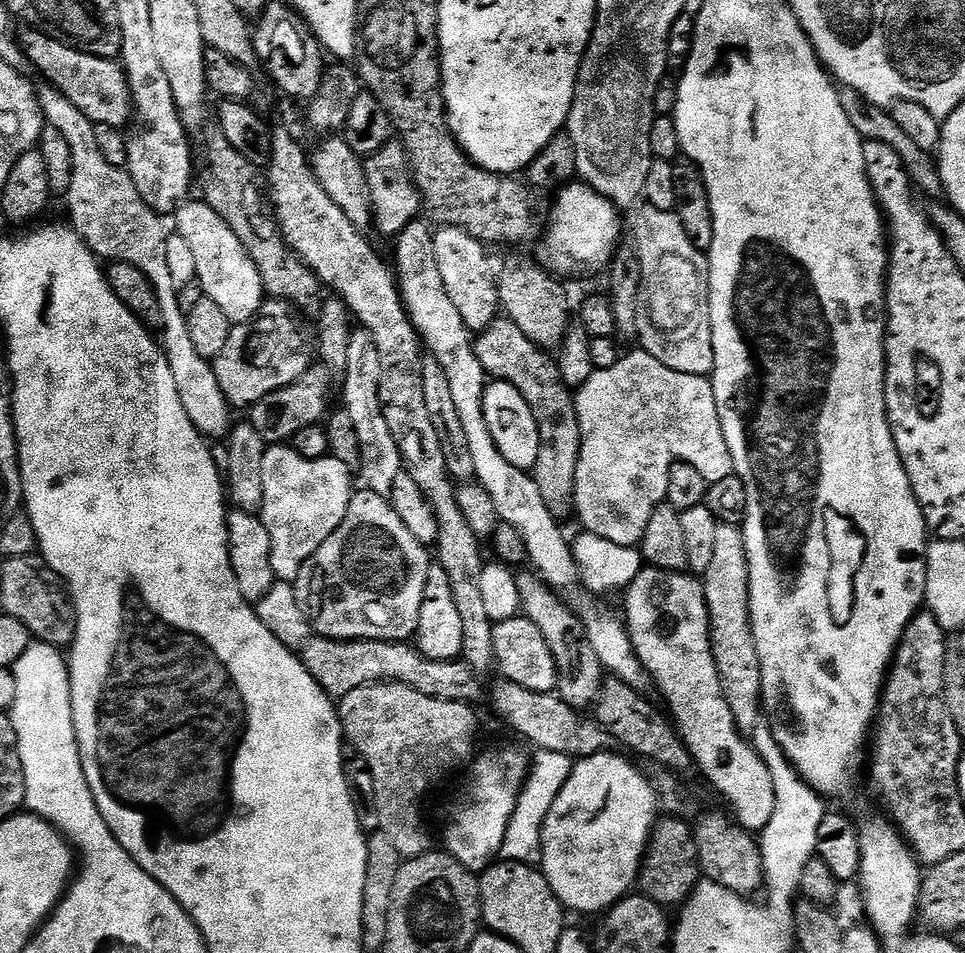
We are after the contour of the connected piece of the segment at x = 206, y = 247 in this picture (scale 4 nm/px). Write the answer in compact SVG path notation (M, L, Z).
M185 202L176 209L175 231L183 240L190 242L190 250L194 252L194 266L196 267L196 280L203 295L207 299L218 302L222 310L226 310L233 325L247 324L249 320L256 319L260 307L266 303L264 283L256 263L250 258L247 249L222 222L222 218L212 207L203 202Z

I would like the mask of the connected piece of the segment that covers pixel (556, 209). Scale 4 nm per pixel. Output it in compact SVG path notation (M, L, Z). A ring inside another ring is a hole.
M569 182L564 185L563 188L559 189L555 193L556 201L552 204L552 217L548 220L548 248L552 252L564 252L560 257L557 258L556 264L560 268L600 268L609 263L611 261L614 253L616 252L618 245L621 243L620 240L620 216L621 213L618 211L616 205L609 202L605 196L599 196L595 190L588 187L587 184L583 182Z

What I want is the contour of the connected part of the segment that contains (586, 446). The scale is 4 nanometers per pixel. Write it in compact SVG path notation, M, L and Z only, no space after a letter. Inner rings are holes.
M635 350L629 356L621 355L616 365L610 369L598 369L593 371L592 377L575 393L576 413L578 414L578 426L580 427L580 457L578 458L578 470L576 471L576 494L574 497L575 515L580 515L583 527L589 532L598 534L598 538L606 538L606 542L616 542L618 546L636 546L644 538L646 526L650 526L650 514L666 501L666 482L670 474L670 466L674 463L689 464L706 478L706 482L722 482L722 478L733 475L730 450L726 446L726 438L722 434L722 422L718 418L718 406L714 402L714 390L712 381L706 376L694 374L682 374L678 370L670 370L658 358L643 350Z

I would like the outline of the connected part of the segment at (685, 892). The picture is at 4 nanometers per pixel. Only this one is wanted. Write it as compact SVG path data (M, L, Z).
M657 819L648 848L644 852L644 861L640 864L639 891L658 905L680 906L692 895L701 876L700 863L696 861L696 837L693 829L689 825L687 828L680 820Z

